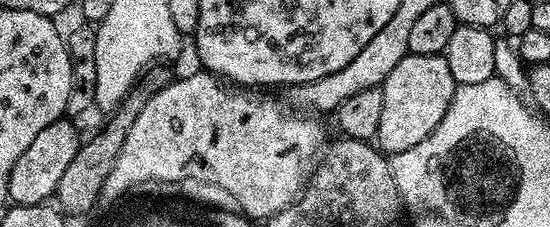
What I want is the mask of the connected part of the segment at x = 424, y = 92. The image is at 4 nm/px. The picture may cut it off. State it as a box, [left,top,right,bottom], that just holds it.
[375,53,458,155]

